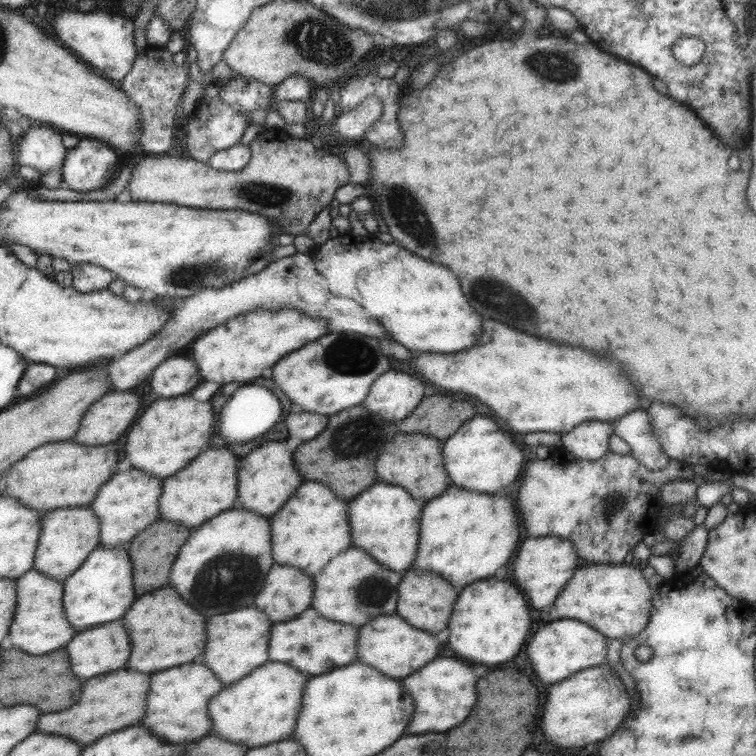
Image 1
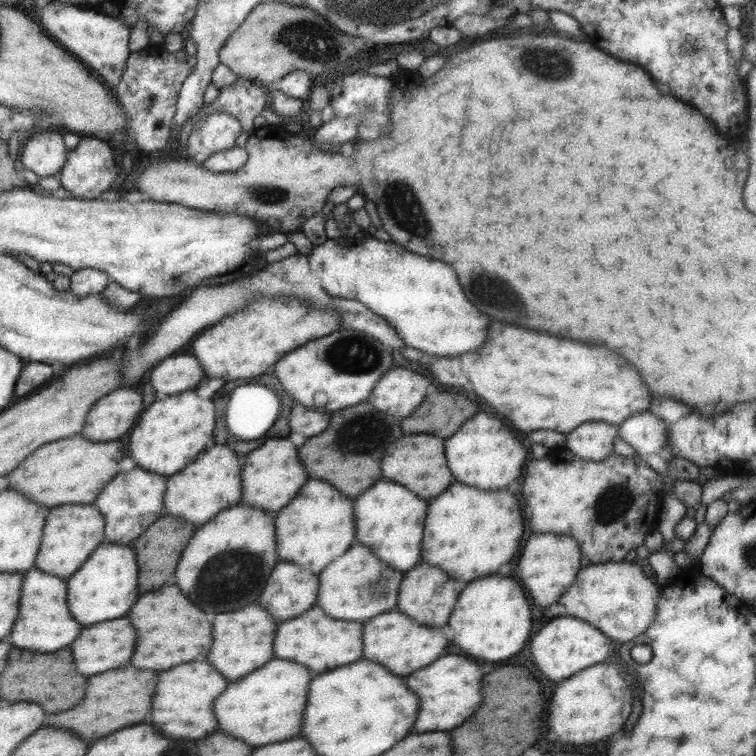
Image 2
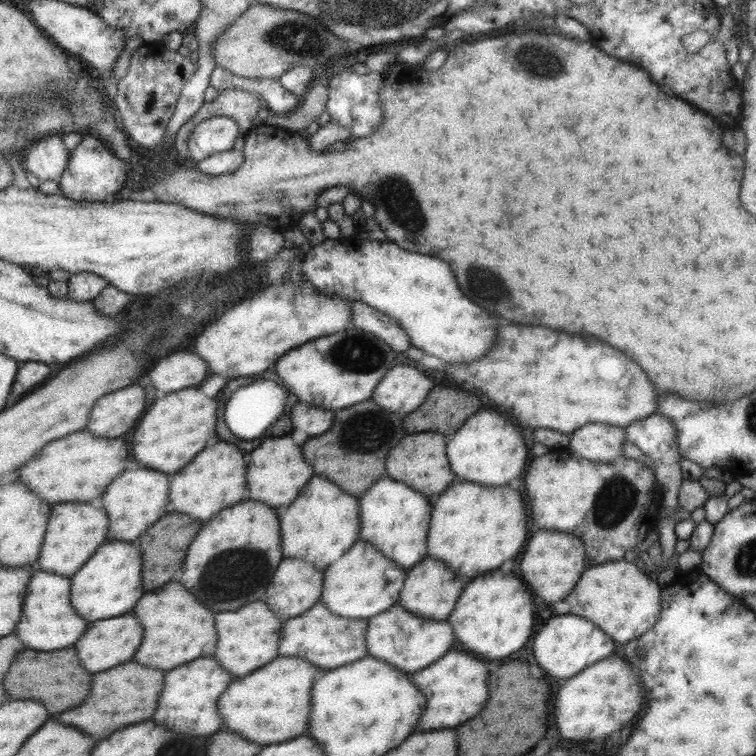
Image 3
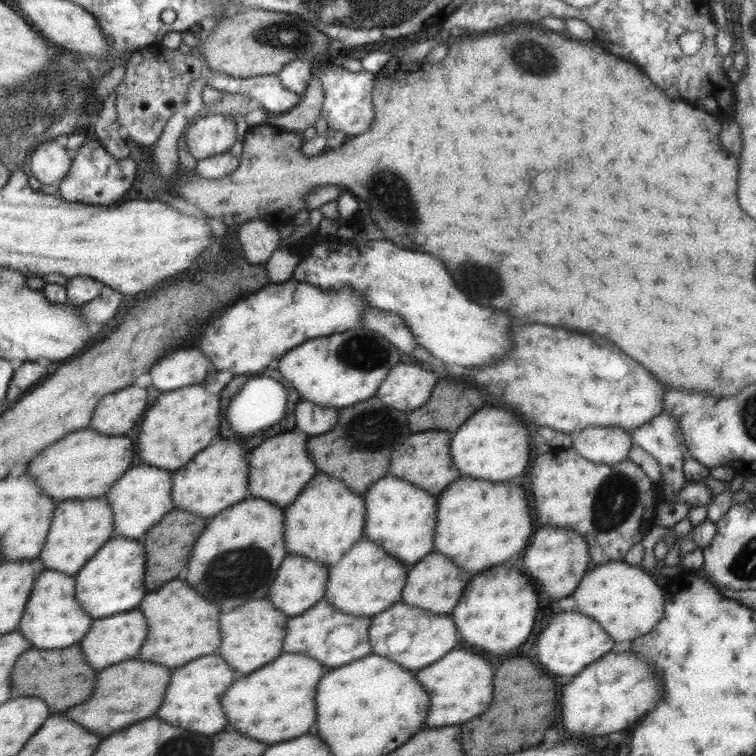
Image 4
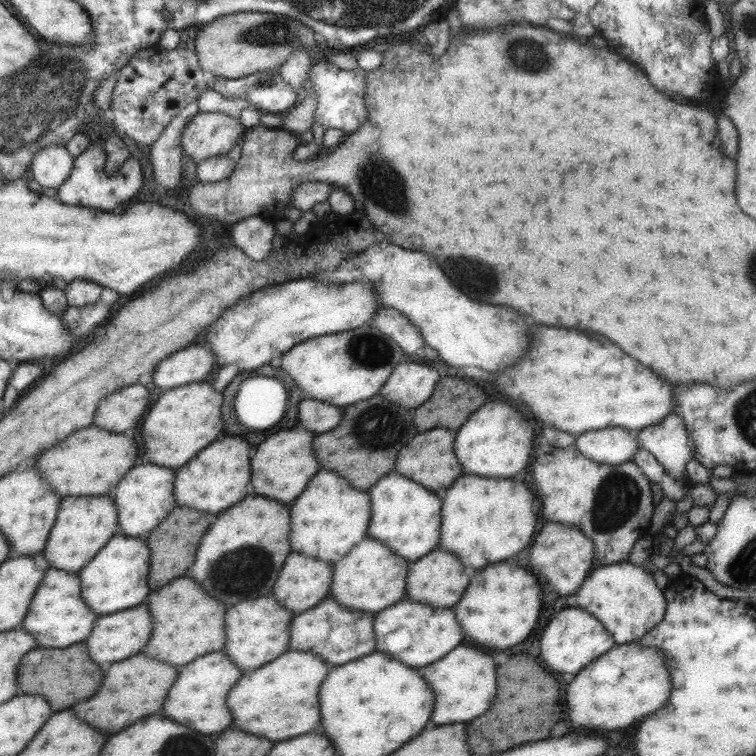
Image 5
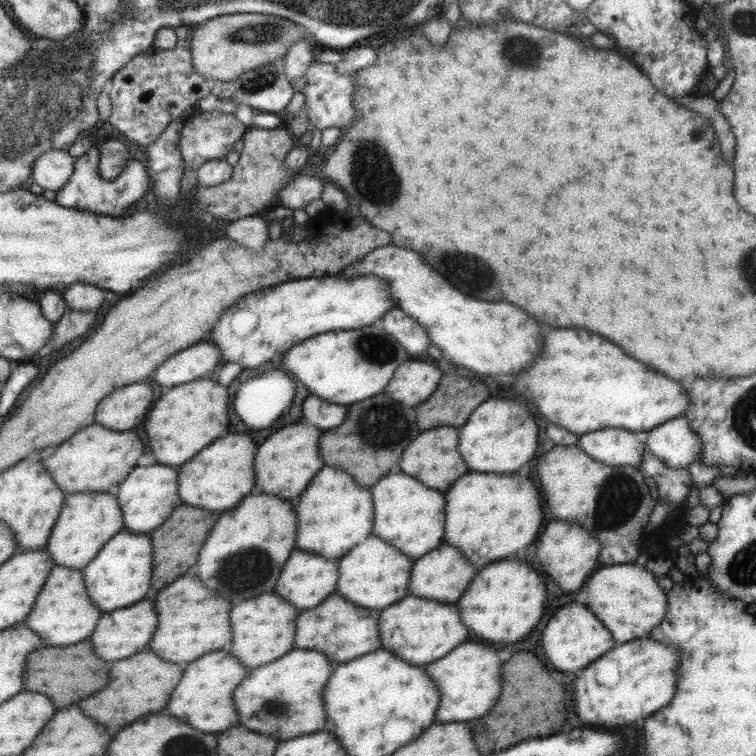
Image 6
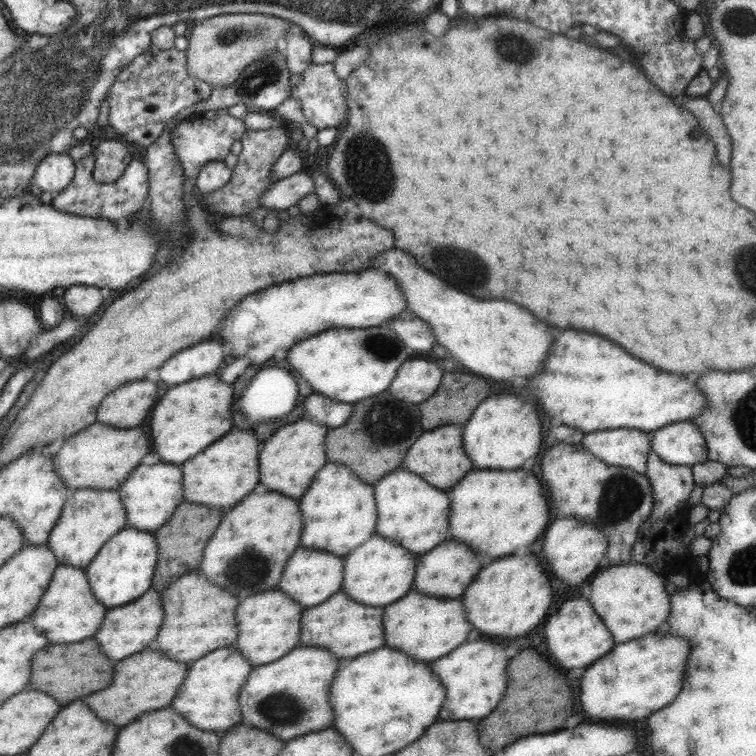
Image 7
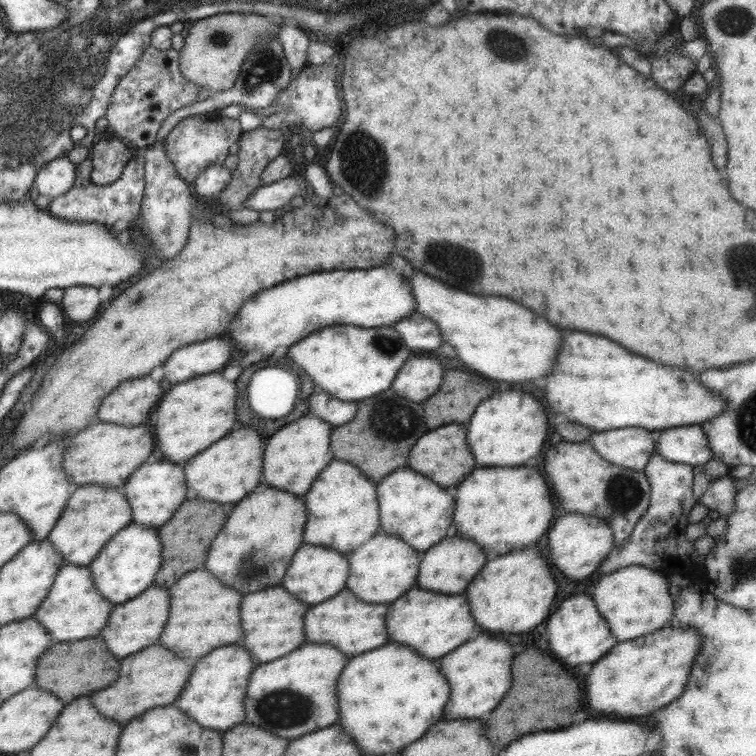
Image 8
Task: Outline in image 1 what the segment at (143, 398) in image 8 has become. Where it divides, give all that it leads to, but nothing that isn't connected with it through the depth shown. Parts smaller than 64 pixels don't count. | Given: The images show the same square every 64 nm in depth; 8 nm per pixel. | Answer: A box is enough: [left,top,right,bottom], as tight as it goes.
[73,390,141,446]

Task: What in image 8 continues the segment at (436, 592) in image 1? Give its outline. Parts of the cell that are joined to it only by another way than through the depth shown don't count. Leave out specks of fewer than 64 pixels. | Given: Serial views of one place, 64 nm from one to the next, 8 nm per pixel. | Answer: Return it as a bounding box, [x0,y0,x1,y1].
[416,532,485,594]

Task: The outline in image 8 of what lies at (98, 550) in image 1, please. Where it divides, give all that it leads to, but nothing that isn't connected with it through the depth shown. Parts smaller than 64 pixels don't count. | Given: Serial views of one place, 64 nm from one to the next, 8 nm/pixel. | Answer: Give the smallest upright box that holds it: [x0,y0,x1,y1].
[88,521,162,604]

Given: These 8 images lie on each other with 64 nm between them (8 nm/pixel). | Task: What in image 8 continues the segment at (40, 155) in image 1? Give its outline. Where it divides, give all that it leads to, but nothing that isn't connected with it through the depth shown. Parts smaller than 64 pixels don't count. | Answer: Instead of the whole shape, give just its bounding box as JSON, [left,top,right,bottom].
[32,156,75,200]

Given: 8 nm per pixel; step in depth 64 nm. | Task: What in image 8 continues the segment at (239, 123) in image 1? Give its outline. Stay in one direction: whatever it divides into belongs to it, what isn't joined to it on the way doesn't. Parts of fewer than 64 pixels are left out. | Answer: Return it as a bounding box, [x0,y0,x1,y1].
[162,113,242,184]

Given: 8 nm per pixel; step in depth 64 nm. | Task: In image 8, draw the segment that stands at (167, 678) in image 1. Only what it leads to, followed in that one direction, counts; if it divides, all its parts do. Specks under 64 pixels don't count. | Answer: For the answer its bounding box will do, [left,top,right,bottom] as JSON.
[177,644,256,730]

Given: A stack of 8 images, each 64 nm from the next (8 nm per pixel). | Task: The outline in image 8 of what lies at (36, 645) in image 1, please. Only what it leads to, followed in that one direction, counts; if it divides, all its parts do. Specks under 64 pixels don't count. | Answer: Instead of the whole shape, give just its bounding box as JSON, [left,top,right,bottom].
[33,563,113,642]

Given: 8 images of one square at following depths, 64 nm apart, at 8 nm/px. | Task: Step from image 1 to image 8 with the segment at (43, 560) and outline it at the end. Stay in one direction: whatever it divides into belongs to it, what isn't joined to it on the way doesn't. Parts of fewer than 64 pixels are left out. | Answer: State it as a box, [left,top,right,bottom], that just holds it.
[46,484,132,566]

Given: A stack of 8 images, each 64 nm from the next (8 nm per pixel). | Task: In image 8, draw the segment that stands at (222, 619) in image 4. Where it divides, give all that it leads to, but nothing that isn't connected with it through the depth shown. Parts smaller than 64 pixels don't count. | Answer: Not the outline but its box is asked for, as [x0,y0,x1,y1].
[241,586,307,664]

